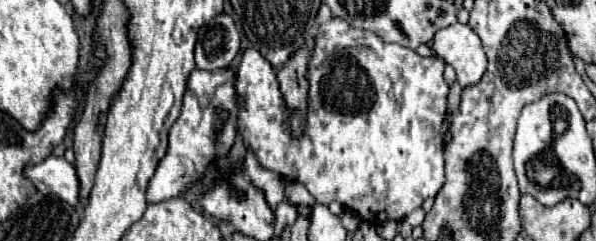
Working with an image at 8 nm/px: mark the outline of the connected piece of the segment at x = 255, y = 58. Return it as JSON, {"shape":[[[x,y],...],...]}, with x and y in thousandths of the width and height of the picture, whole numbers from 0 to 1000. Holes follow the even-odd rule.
{"shape":[[[559,75],[535,108],[525,232],[515,266],[512,324],[518,340],[518,390],[508,556],[502,573],[488,564],[482,515],[485,456],[468,373],[461,282],[428,199],[418,199],[408,224],[398,282],[398,382],[404,398],[398,539],[441,697],[471,722],[478,747],[505,755],[535,846],[565,830],[626,929],[649,905],[673,913],[703,863],[720,813],[730,813],[747,763],[740,523],[747,498],[753,357],[743,332],[743,282],[747,257],[733,232],[703,232],[690,199],[646,174],[619,124],[602,124],[572,75]],[[629,797],[646,797],[653,813],[646,830],[646,871],[633,871],[633,846],[643,838],[619,822],[629,813]]]}

